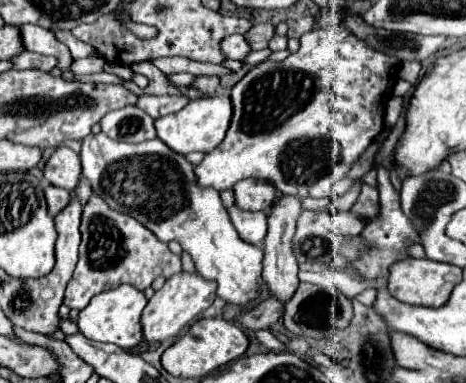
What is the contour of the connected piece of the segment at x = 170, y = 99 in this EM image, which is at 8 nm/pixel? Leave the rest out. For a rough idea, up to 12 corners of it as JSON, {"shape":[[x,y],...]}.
{"shape":[[137,96],[137,108],[151,118],[181,110],[185,96]]}

